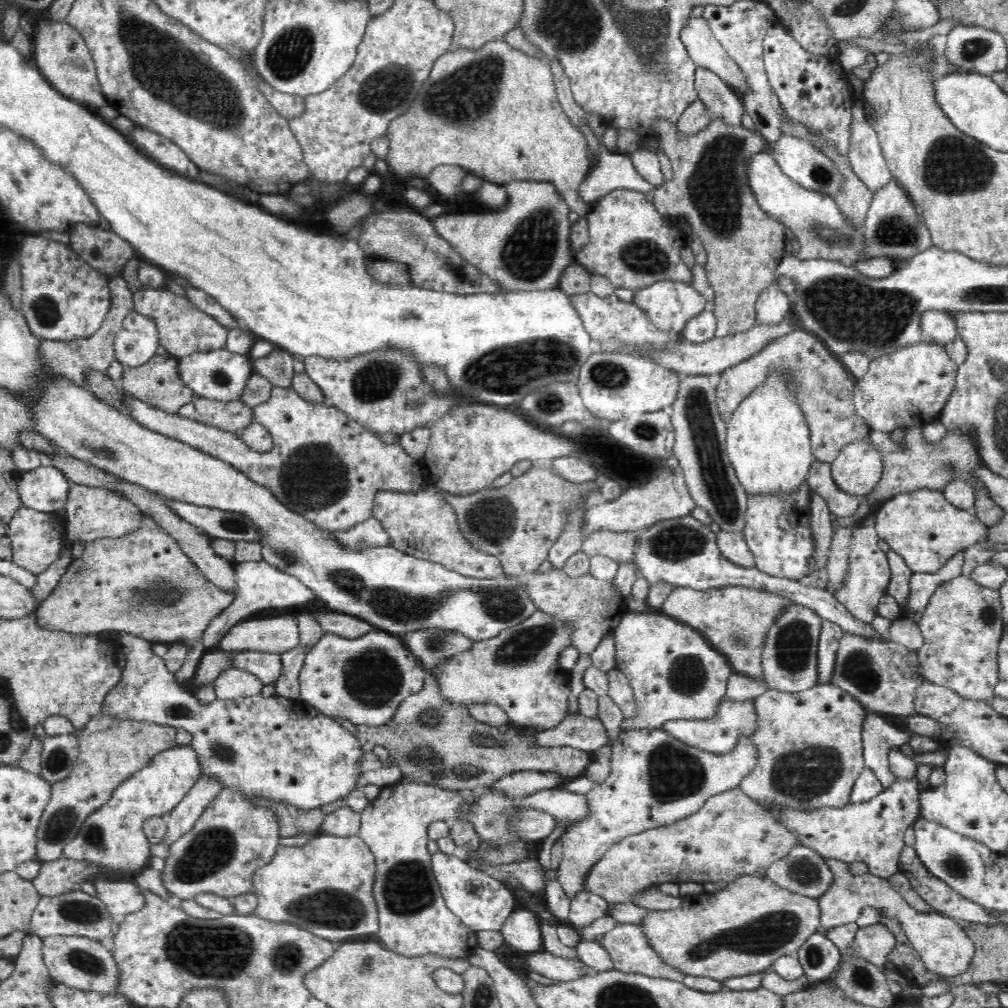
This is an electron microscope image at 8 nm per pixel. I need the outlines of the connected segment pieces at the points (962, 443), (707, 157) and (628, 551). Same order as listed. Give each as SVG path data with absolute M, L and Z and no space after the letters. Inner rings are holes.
M910 427L904 431L904 442L898 443L892 439L890 433L871 429L869 435L870 444L881 452L883 471L877 485L861 498L867 498L871 502L887 501L896 494L910 492L918 489L930 489L943 491L952 480L967 482L974 491L975 503L972 513L976 515L986 527L992 527L1002 520L1005 512L991 498L984 482L972 475L974 470L983 466L980 453L976 450L974 439L966 429L954 429L948 432L936 442L928 443L924 439L922 427Z
M714 119L707 128L690 136L679 134L676 124L668 121L657 121L655 130L659 148L671 162L672 180L653 190L653 205L661 215L673 220L678 215L684 215L691 226L691 232L701 240L703 248L706 249L707 260L704 269L708 284L714 291L716 337L748 332L756 325L755 304L760 293L777 280L777 268L784 256L785 241L790 237L786 226L773 216L768 216L758 206L746 176L746 165L751 156L762 151L770 151L771 148L765 138L756 131L747 130L742 125L726 125L720 119Z
M604 530L593 532L586 537L580 551L589 558L601 555L619 564L626 564L634 560L636 542L638 542L636 531L612 532Z

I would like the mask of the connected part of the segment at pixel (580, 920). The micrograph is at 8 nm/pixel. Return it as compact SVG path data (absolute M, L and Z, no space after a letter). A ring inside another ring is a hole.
M582 891L571 898L569 921L571 926L582 928L608 914L610 903L597 894Z

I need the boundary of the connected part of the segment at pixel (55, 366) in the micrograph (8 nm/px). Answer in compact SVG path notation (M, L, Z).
M120 274L109 280L109 289L111 296L110 310L102 322L102 327L97 333L90 337L74 338L70 340L51 341L41 338L39 342L39 358L45 372L51 378L67 378L74 384L89 390L88 379L86 379L86 370L95 370L96 372L106 373L112 360L115 360L115 350L113 342L118 332L123 326L124 319L129 312L133 311L133 293L128 289L126 281Z

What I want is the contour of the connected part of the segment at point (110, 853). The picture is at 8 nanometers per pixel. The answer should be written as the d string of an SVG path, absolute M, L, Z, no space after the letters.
M178 745L156 754L148 765L114 789L110 802L106 802L82 823L76 836L64 846L62 856L77 861L90 861L112 872L134 872L146 868L151 854L150 843L143 832L145 820L170 813L182 802L182 798L201 775L198 754L191 745Z

